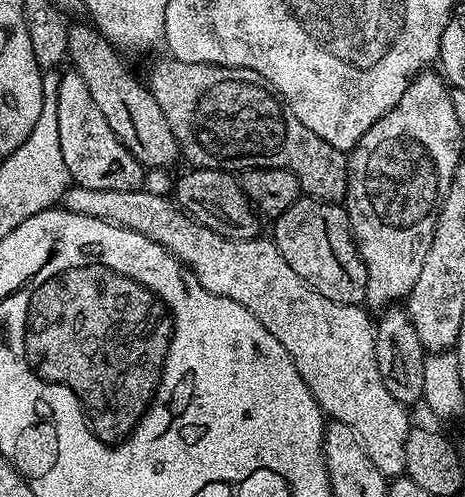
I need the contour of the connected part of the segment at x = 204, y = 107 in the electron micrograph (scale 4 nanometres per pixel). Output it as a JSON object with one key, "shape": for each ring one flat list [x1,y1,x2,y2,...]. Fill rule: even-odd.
{"shape":[[165,58,160,60,146,75,146,83,148,89,152,91,152,96,158,102,158,106,162,110,162,114,166,114,166,122,170,122,170,130,174,134,174,138,180,143,180,151,183,159,189,160,192,168,223,168,226,172,233,174,243,173,250,168,289,168,298,178,301,193,305,196,312,196,316,200,330,200,340,202,348,195,348,156,338,151,334,146,330,146,330,142,326,142,322,138,318,138,318,134,314,134,314,130,310,130,306,126,302,126,302,122,298,122,295,114,289,110,287,103,262,78,262,74,258,74,254,70,246,70,245,68,223,68,217,64,191,64,190,62,182,62]]}

